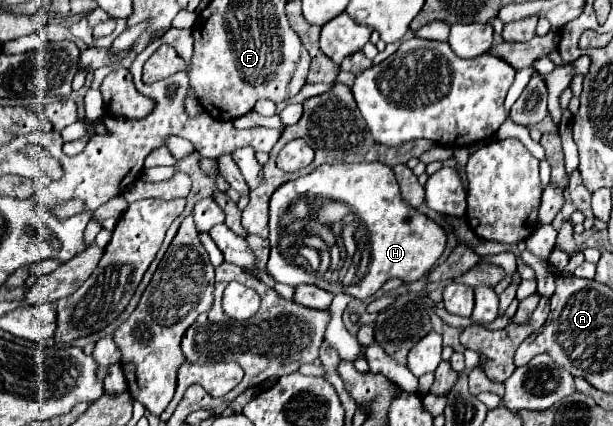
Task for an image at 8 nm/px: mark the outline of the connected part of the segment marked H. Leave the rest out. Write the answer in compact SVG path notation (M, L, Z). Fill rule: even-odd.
M338 163L320 165L312 173L298 177L294 181L282 183L270 197L270 223L278 223L278 217L290 207L296 197L322 197L340 201L352 207L358 219L366 225L370 233L370 263L368 273L348 285L344 293L356 299L372 297L388 279L402 279L404 283L414 283L430 273L434 263L446 249L446 231L442 225L414 209L402 199L398 181L392 167L382 163Z

